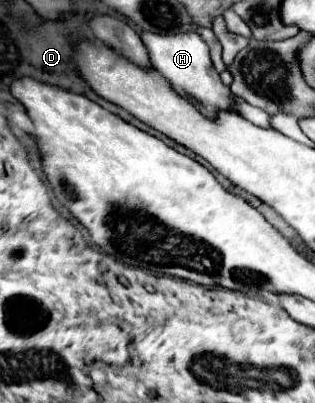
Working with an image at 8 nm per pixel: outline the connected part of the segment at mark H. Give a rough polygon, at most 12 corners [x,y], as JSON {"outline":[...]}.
{"outline":[[141,33],[151,65],[205,117],[235,109],[197,33]]}

